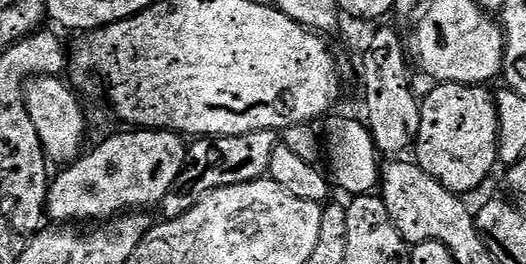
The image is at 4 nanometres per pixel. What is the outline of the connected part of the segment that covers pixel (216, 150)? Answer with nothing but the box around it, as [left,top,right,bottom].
[158,130,278,219]

